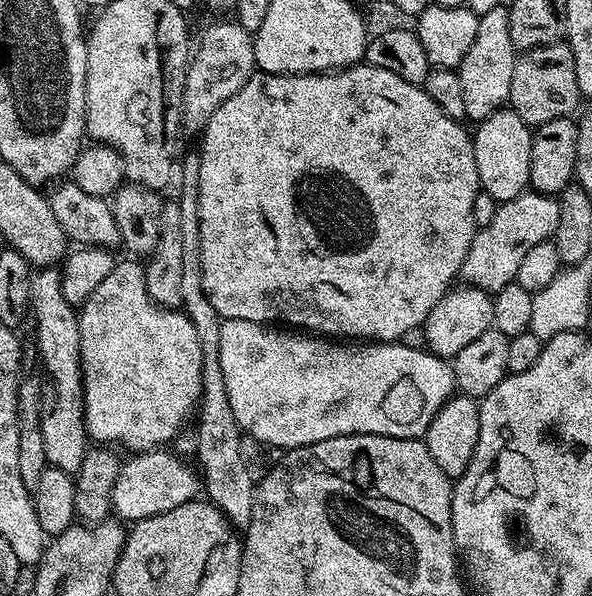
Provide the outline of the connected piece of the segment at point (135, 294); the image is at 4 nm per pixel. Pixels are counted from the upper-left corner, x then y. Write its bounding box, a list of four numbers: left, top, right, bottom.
[79,257,202,453]

